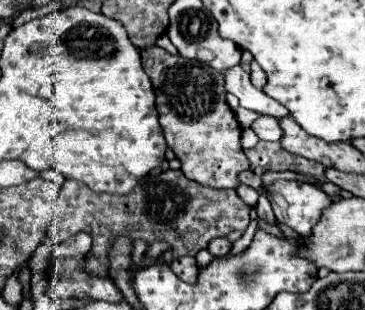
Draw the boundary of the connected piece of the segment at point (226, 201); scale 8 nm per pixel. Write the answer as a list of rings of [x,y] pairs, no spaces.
[[[166,170],[158,176],[142,178],[136,188],[126,196],[98,194],[92,192],[84,182],[66,180],[57,201],[60,205],[54,222],[48,226],[50,234],[56,234],[66,242],[76,232],[88,232],[94,240],[88,256],[88,272],[100,276],[108,274],[108,250],[116,236],[126,234],[132,240],[144,238],[150,244],[154,240],[166,240],[174,250],[162,256],[162,262],[170,264],[180,256],[196,256],[214,238],[222,238],[232,230],[244,232],[250,224],[250,206],[244,204],[232,188],[220,190],[210,186],[200,186],[188,180],[180,170]]]

